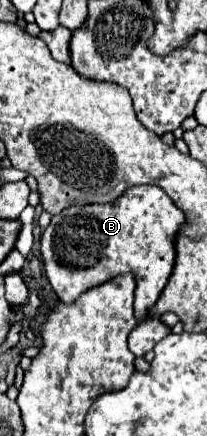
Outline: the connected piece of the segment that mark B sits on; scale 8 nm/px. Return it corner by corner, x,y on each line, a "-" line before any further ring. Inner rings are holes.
152,185
130,187
120,199
106,205
72,205
54,215
42,231
40,257
44,273
58,299
72,303
90,287
132,271
138,283
134,313
136,319
144,319
168,283
176,257
176,235
184,223
184,213
160,187

